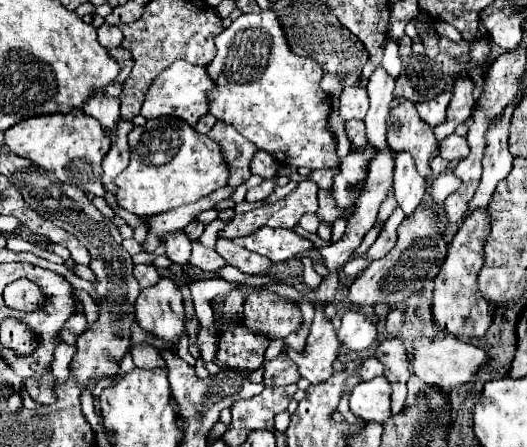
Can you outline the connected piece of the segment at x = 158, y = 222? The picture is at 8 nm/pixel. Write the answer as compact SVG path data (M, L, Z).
M223 187L223 189L217 189L213 195L207 195L205 199L199 199L197 203L181 205L177 209L153 215L149 219L149 231L147 231L147 239L143 243L143 251L145 253L155 253L155 249L161 245L161 239L167 233L175 233L175 231L185 229L191 221L197 219L197 215L201 211L211 209L215 203L219 203L223 199L229 199L233 195L233 191L235 189L231 189L231 187Z

